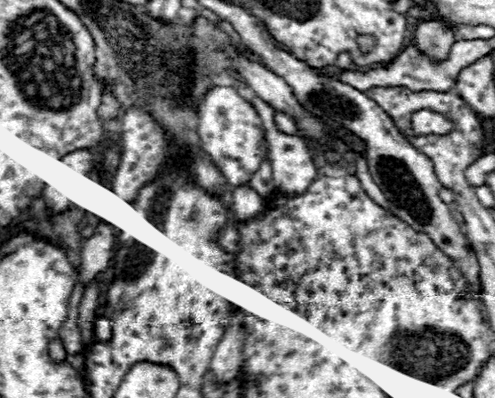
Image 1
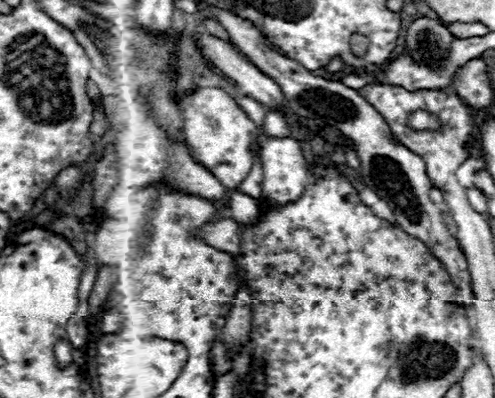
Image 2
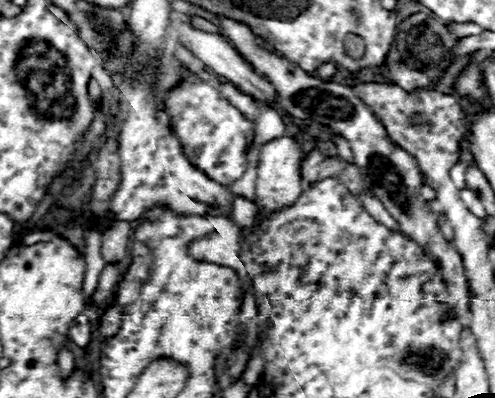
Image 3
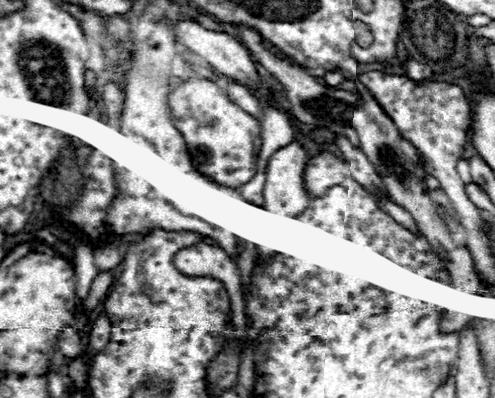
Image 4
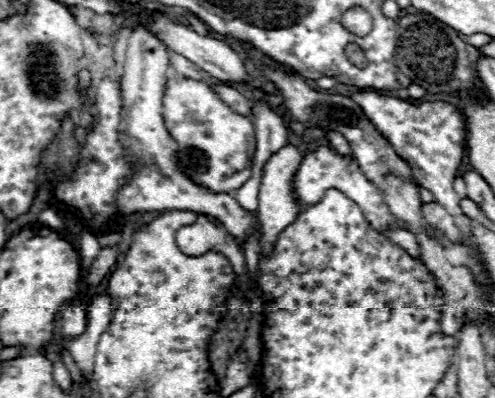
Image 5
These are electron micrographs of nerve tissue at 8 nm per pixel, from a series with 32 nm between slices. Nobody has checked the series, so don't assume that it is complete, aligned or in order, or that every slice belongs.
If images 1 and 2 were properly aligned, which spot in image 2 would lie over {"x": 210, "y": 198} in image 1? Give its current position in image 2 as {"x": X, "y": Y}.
{"x": 204, "y": 198}

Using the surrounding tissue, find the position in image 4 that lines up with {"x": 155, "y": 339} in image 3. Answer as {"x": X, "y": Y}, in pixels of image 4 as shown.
{"x": 146, "y": 351}

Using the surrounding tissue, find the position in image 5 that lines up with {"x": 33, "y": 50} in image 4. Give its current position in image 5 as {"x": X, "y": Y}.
{"x": 31, "y": 48}

